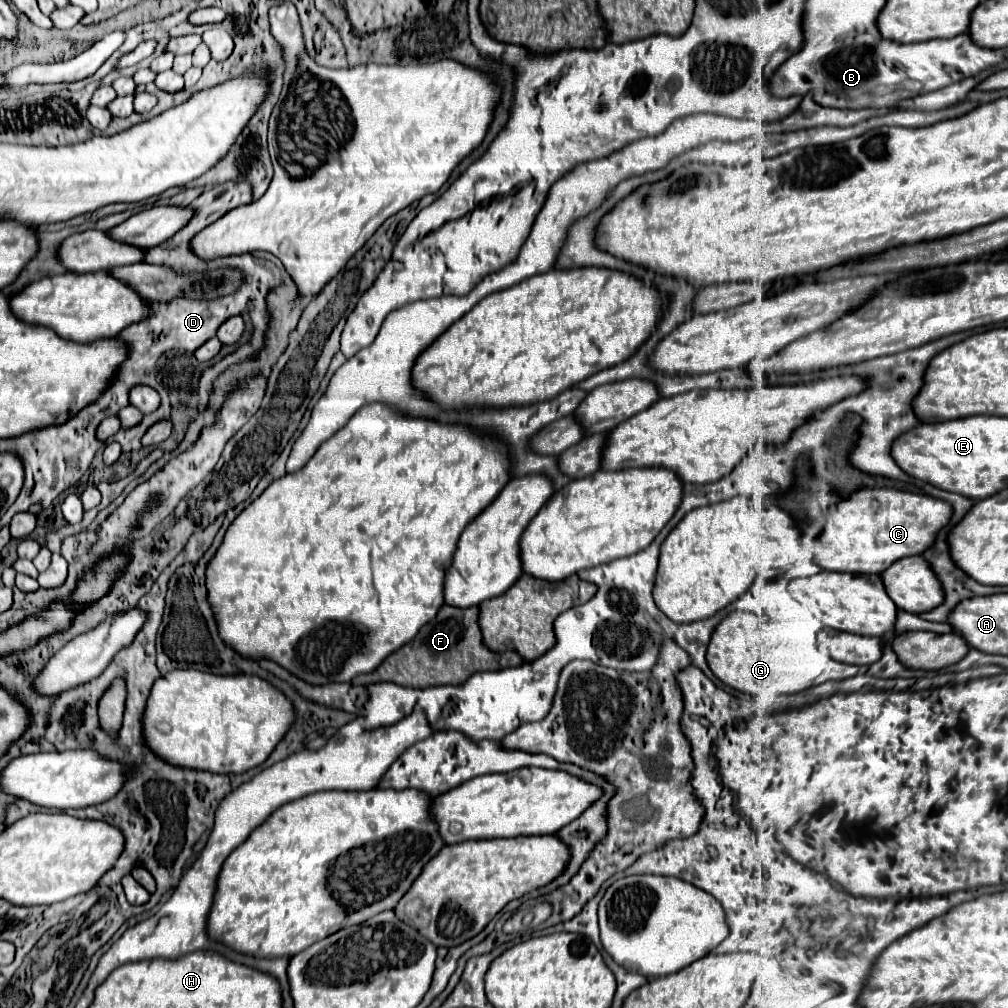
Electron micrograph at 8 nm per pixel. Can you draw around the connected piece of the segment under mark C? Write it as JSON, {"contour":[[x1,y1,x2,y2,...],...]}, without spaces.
{"contour":[[861,488,849,499,829,507,823,533,815,539,817,565,841,573,883,573,897,559,921,555,931,547,939,529,951,519,949,503,893,488]]}

